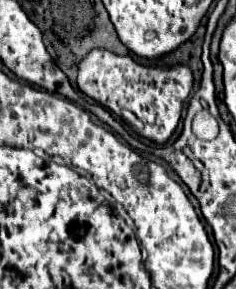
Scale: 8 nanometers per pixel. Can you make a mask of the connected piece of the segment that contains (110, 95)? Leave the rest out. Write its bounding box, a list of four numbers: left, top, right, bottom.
[77,50,193,144]

